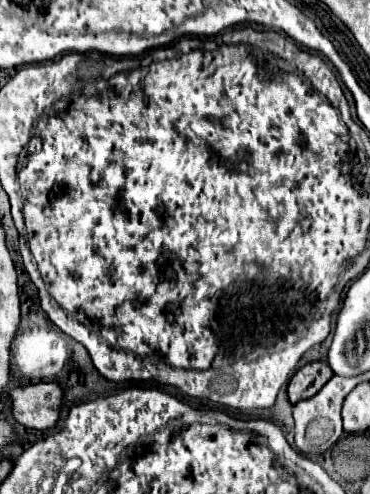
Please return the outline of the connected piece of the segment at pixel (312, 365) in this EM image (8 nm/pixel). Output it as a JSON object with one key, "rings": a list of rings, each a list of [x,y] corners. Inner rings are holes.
{"rings":[[[309,362],[303,368],[299,368],[295,372],[295,376],[289,382],[287,394],[289,394],[289,402],[297,404],[299,400],[311,398],[313,394],[317,394],[323,384],[329,380],[329,376],[333,376],[333,370],[327,362]]]}

